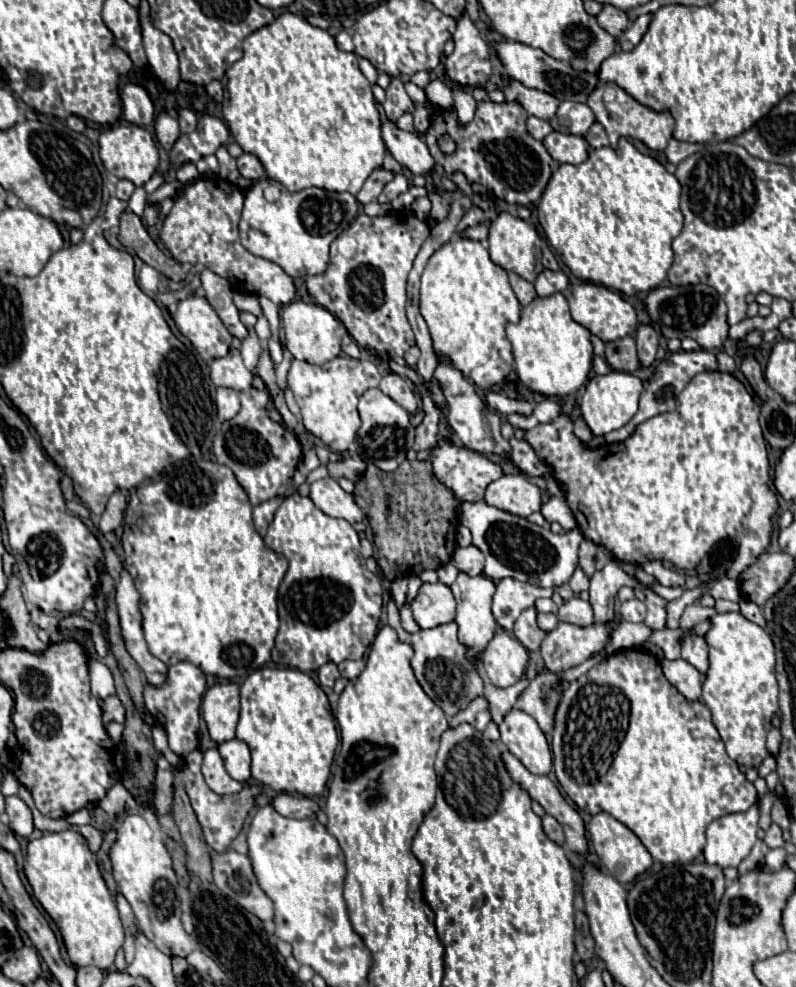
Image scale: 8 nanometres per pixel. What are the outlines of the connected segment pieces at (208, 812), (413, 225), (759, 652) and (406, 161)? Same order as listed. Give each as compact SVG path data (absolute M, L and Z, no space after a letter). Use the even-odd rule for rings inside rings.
M196 751L196 753L190 753L186 759L184 759L184 769L182 769L182 783L186 787L186 793L190 797L190 803L192 803L192 809L196 813L196 819L202 827L202 833L204 833L204 839L206 843L222 853L224 849L230 847L230 841L238 835L238 831L242 829L244 825L244 819L248 817L248 811L252 809L254 805L254 797L258 795L258 787L244 787L240 793L232 793L232 795L216 795L208 789L202 773L200 773L200 765L202 765L202 751Z
M398 211L384 217L368 217L362 213L352 221L352 225L344 233L340 233L340 237L336 237L336 241L332 241L328 269L322 275L306 277L308 293L316 299L318 305L328 309L336 319L344 323L348 333L362 349L372 349L376 355L402 357L414 345L414 333L404 311L406 277L428 235L428 223L424 219L418 219L412 211Z
M720 613L712 617L712 629L706 633L706 641L710 645L710 667L706 679L702 683L702 701L712 711L712 721L726 745L726 753L738 763L746 767L758 767L762 759L768 755L766 749L766 733L770 731L770 719L778 711L778 683L774 675L774 643L770 635L756 623L748 621L742 613Z
M390 119L382 121L382 139L392 153L392 157L400 163L406 165L414 175L426 175L434 167L434 159L428 153L426 143L408 131L398 129L398 125Z

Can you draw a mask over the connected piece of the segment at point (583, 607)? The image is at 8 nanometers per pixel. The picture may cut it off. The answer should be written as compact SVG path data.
M580 597L566 599L558 609L558 617L560 617L560 621L576 623L576 625L592 625L594 623L592 605Z

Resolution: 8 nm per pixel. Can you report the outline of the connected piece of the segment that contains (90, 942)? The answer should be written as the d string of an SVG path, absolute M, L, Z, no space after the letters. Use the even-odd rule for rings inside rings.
M68 829L68 831L62 831L62 833L46 833L44 837L30 841L28 849L26 849L24 873L28 877L28 883L32 885L34 897L40 901L44 911L56 923L56 927L62 935L62 941L66 945L66 953L68 953L70 963L76 965L76 967L94 965L102 971L114 967L116 951L124 943L124 927L122 927L116 903L114 903L114 899L112 899L112 895L110 895L110 891L108 891L100 871L98 871L96 855L88 849L84 837L78 835L76 831Z

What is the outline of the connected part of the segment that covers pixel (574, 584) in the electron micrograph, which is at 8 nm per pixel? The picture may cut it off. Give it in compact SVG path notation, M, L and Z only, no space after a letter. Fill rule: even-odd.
M576 567L574 575L570 577L570 587L572 587L572 591L574 591L576 595L580 595L580 593L588 591L588 585L590 585L590 577L588 577L580 567Z

